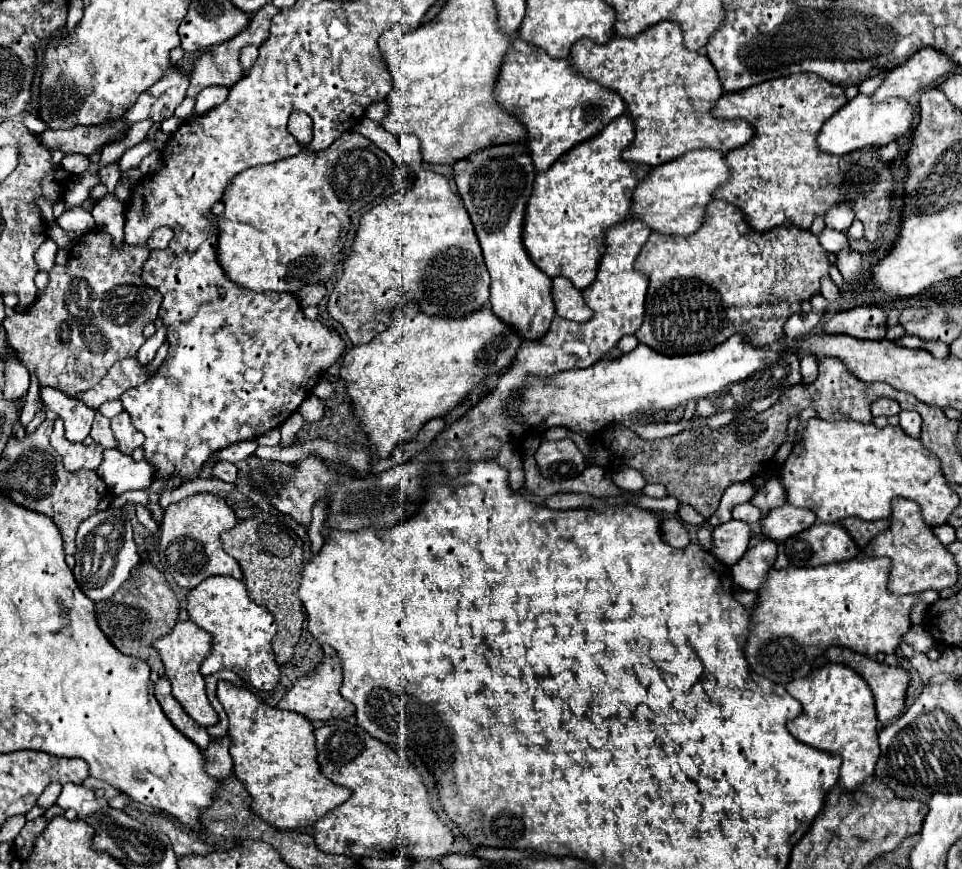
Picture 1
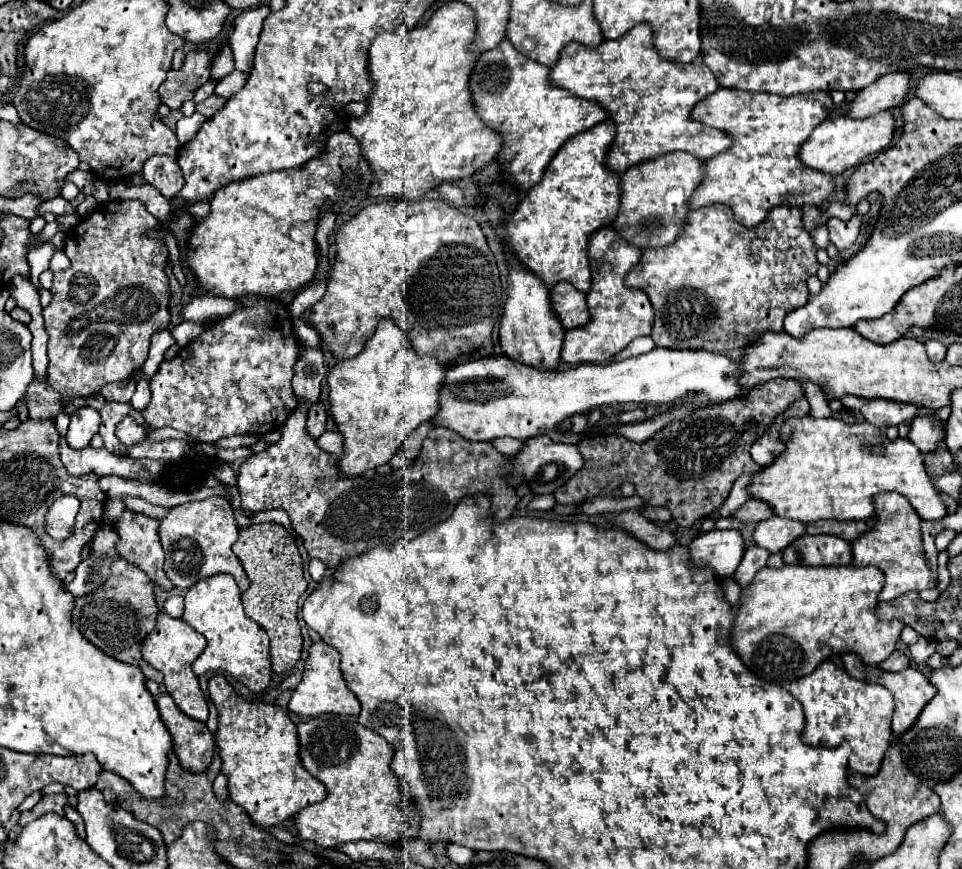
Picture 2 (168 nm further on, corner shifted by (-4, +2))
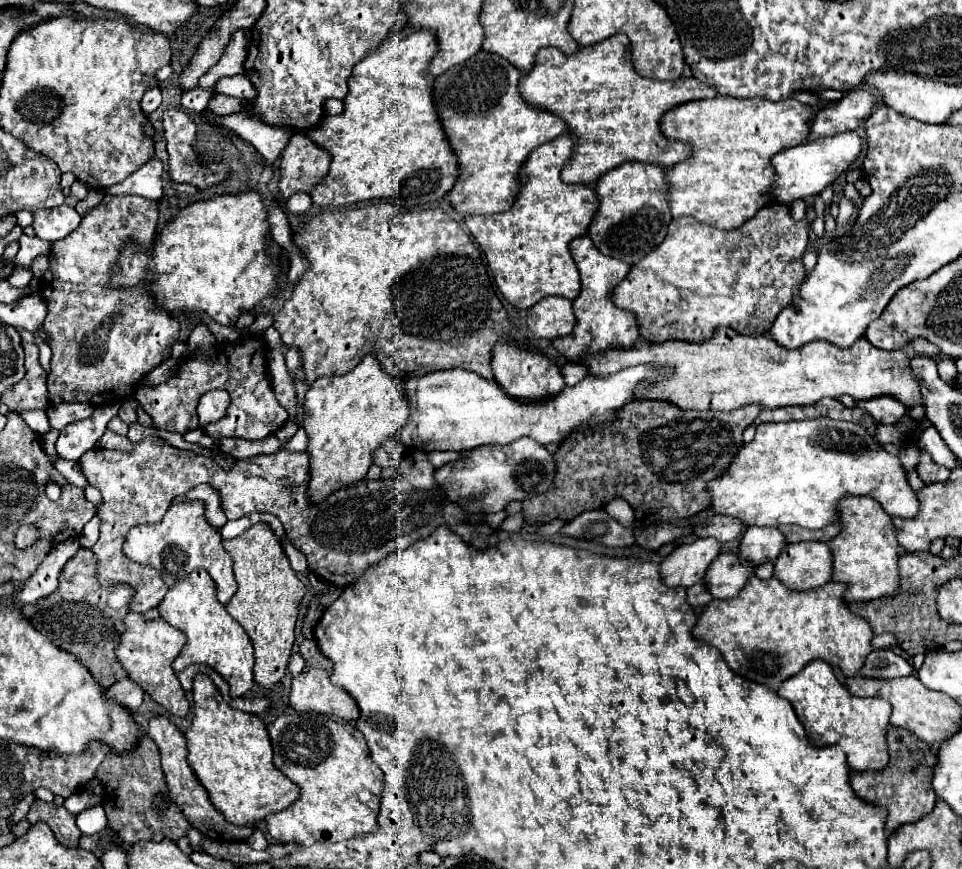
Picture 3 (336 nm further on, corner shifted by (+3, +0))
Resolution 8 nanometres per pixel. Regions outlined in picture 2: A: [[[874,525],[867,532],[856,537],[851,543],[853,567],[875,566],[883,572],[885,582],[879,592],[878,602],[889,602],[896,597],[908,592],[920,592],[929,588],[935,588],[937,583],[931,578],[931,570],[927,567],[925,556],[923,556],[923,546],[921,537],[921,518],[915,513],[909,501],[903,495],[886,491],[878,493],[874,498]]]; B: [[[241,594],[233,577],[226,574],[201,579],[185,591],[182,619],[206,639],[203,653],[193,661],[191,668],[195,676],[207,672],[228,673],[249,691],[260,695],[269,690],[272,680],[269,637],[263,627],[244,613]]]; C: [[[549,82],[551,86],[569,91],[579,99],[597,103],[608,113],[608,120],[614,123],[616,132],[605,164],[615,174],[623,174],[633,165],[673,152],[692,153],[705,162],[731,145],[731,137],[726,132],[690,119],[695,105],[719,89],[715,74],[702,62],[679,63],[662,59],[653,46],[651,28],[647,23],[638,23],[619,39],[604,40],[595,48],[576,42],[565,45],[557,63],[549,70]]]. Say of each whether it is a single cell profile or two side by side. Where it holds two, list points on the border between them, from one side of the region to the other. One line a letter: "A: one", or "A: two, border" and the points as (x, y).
A: one
B: one
C: one

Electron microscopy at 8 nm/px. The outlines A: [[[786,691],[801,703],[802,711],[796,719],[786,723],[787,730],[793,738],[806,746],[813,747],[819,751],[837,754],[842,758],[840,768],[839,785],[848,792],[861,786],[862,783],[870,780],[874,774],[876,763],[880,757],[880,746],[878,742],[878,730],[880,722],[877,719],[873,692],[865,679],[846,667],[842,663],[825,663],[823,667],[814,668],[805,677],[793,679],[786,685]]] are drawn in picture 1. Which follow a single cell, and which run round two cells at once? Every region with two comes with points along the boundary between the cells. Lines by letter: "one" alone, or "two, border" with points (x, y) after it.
A: one

